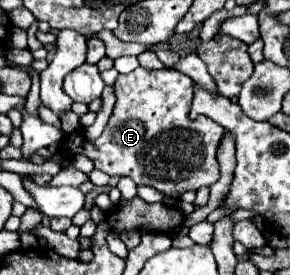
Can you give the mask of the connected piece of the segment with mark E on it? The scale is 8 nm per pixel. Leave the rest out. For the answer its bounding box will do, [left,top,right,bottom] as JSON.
[61,67,223,197]

